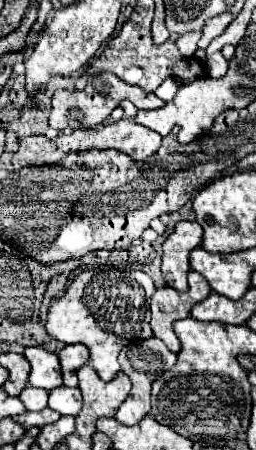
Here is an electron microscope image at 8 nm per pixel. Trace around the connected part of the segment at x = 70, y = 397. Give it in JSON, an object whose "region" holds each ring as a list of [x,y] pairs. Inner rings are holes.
{"region":[[[57,386],[49,390],[49,408],[63,416],[75,416],[75,412],[81,408],[81,392],[77,388]]]}

